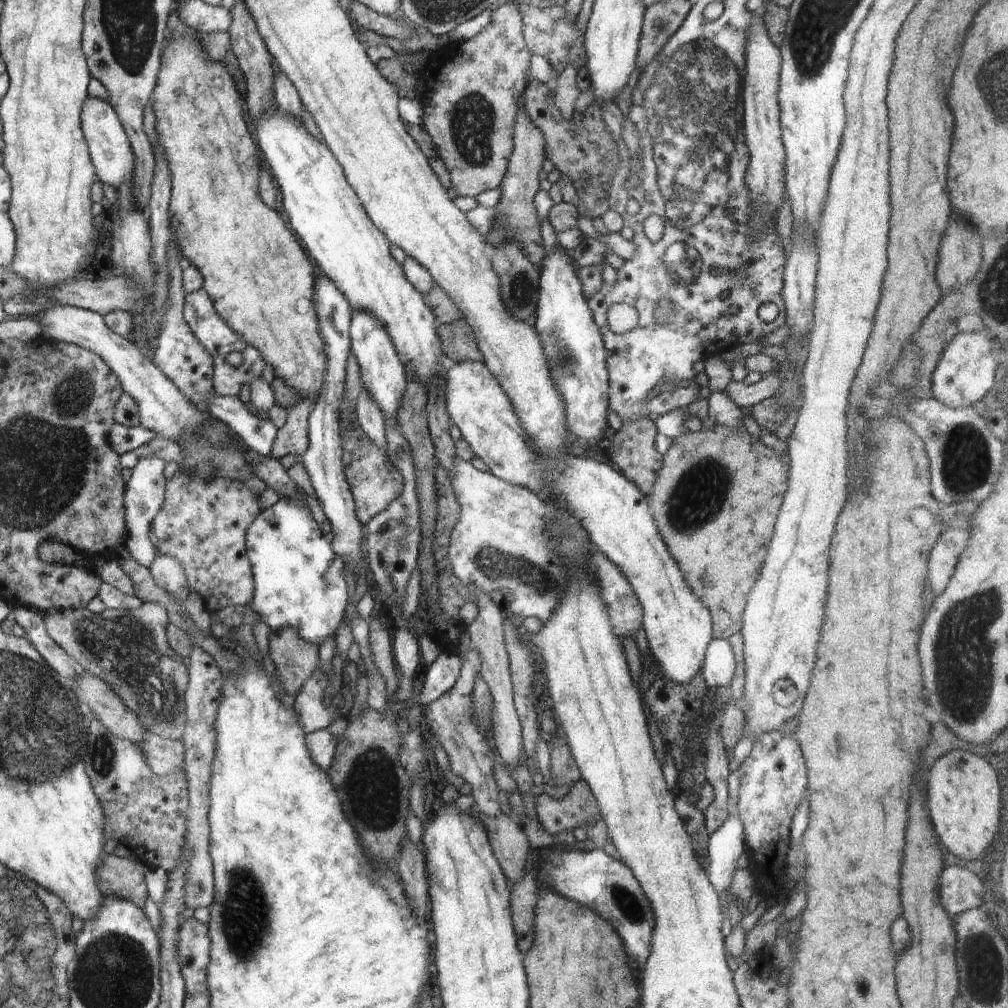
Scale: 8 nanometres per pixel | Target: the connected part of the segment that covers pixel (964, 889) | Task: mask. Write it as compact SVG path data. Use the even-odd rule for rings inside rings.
M945 866L937 880L942 908L955 917L965 910L985 906L985 888L976 875L967 868Z

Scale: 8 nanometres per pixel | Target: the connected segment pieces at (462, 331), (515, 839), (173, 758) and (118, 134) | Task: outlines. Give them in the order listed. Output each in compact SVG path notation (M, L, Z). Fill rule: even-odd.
M464 319L455 320L450 324L438 323L437 331L450 364L483 362L483 354L477 345L472 327Z
M504 813L495 817L482 814L481 823L508 883L512 886L526 870L530 848L525 832L514 819Z
M154 733L138 743L151 769L160 776L183 768L182 741L165 739Z
M92 97L86 100L82 112L82 127L85 138L89 142L92 162L102 183L118 188L130 177L134 178L134 170L138 167L134 150L130 143L127 131L119 118L114 107L100 97Z

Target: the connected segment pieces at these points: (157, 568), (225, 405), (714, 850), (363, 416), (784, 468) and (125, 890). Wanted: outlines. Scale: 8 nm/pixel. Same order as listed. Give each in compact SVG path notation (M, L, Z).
M157 554L148 570L158 586L167 590L170 595L177 598L177 601L182 601L184 604L190 590L182 565L177 560L171 556Z
M214 392L207 398L207 412L228 426L248 448L261 455L271 453L278 428L246 408L238 397L223 397Z
M739 816L730 817L709 835L707 875L718 896L727 892L742 853L746 852L743 824Z
M366 389L359 393L356 402L357 424L380 450L386 451L385 416L382 411L374 404Z
M716 425L713 430L692 430L678 435L663 456L659 477L650 494L650 509L660 536L679 564L687 585L709 608L713 638L728 639L741 631L743 612L764 559L767 546L788 488L789 467L774 449L752 436L744 425L729 428Z
M104 854L104 866L98 868L98 885L105 895L124 897L142 908L148 897L145 874L148 867L135 857Z

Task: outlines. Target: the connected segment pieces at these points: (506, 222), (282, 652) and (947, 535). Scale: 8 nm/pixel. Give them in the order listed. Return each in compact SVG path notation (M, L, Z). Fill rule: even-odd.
M521 98L518 104L513 151L509 158L506 174L499 186L501 197L495 206L491 232L487 232L484 238L486 244L490 243L493 247L502 247L507 243L517 243L521 251L530 259L530 262L541 270L546 250L542 245L542 237L540 236L541 224L539 223L534 199L540 190L538 174L542 170L545 140L542 131L529 119L529 116L523 109Z
M293 628L272 631L269 653L283 690L294 698L319 665L318 645L305 641Z
M953 526L944 528L942 536L938 538L928 560L928 578L934 596L940 596L944 592L962 551L969 543L970 535L970 530Z

